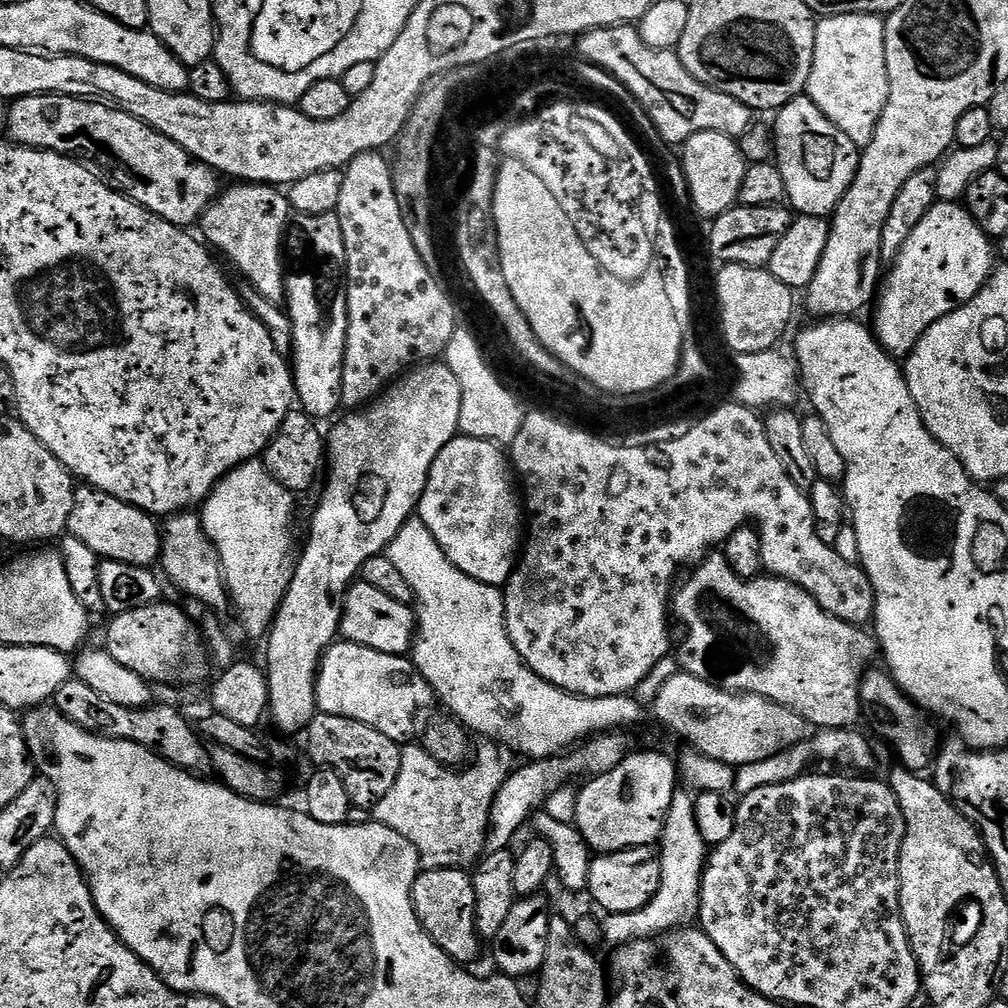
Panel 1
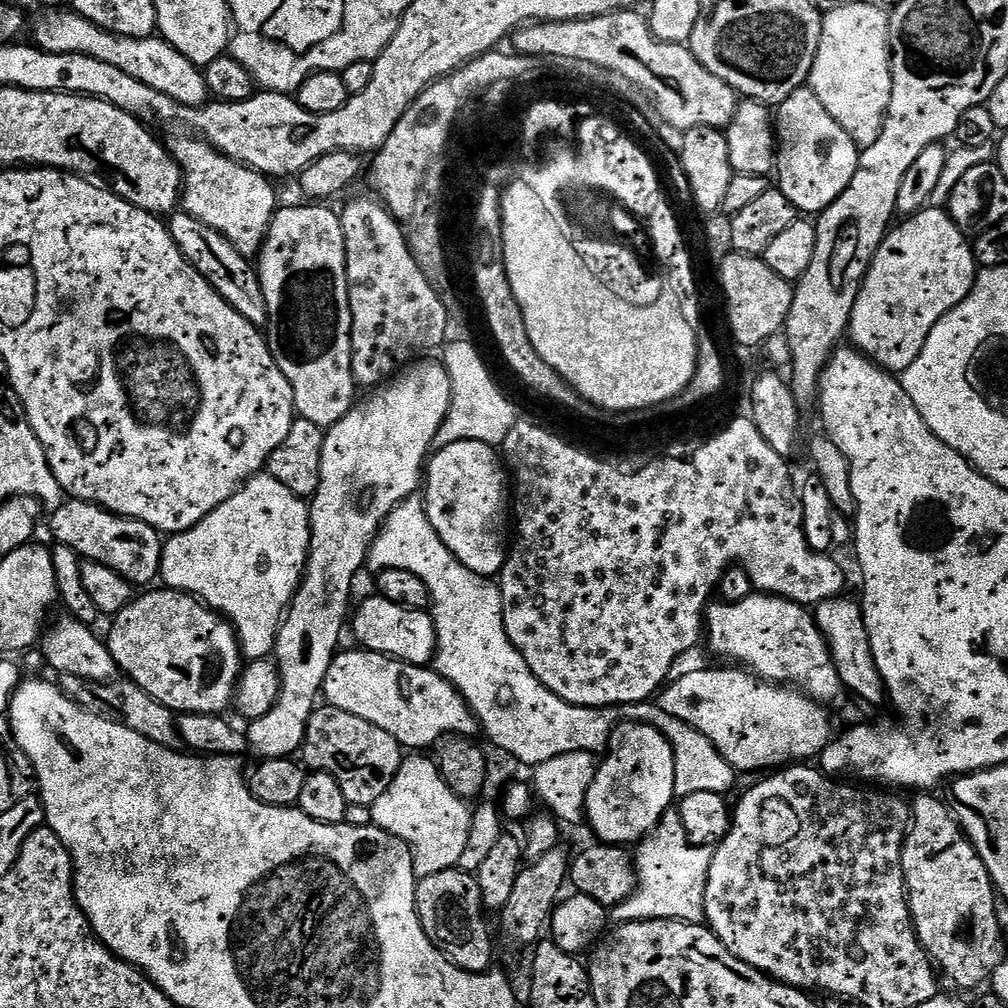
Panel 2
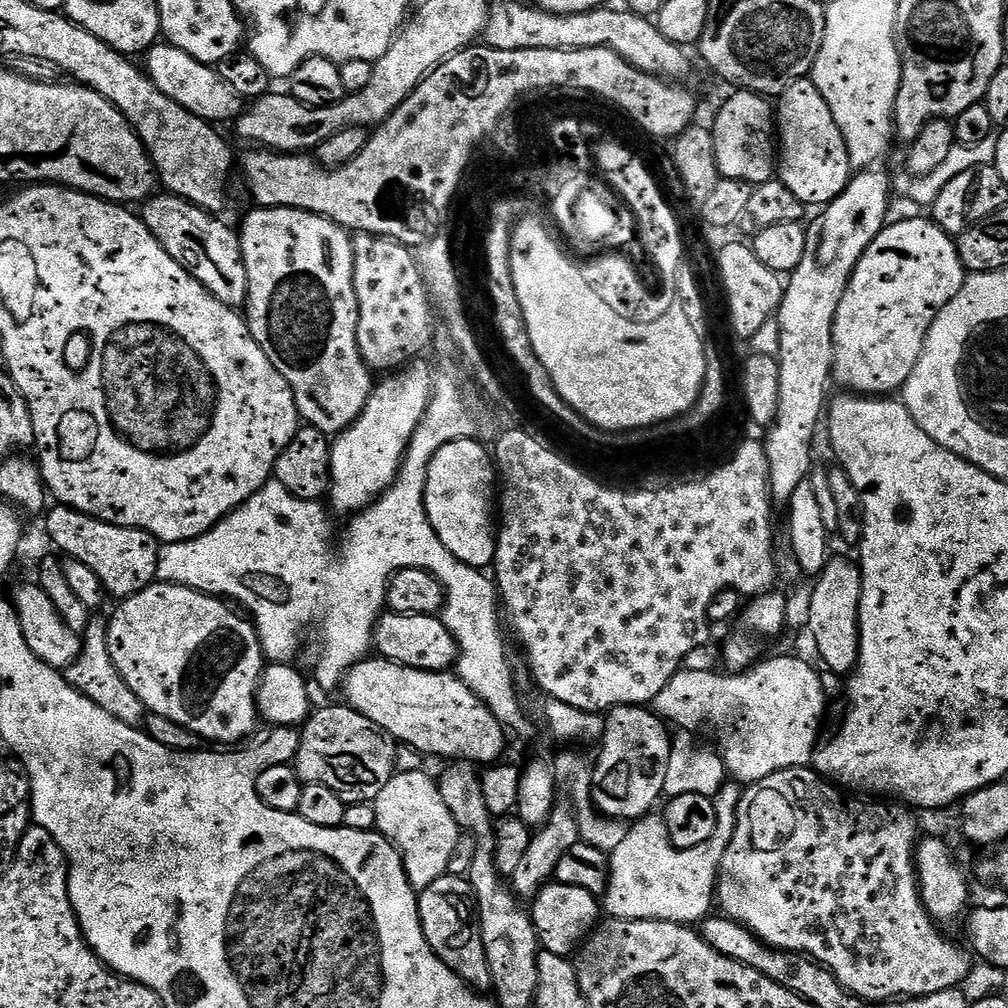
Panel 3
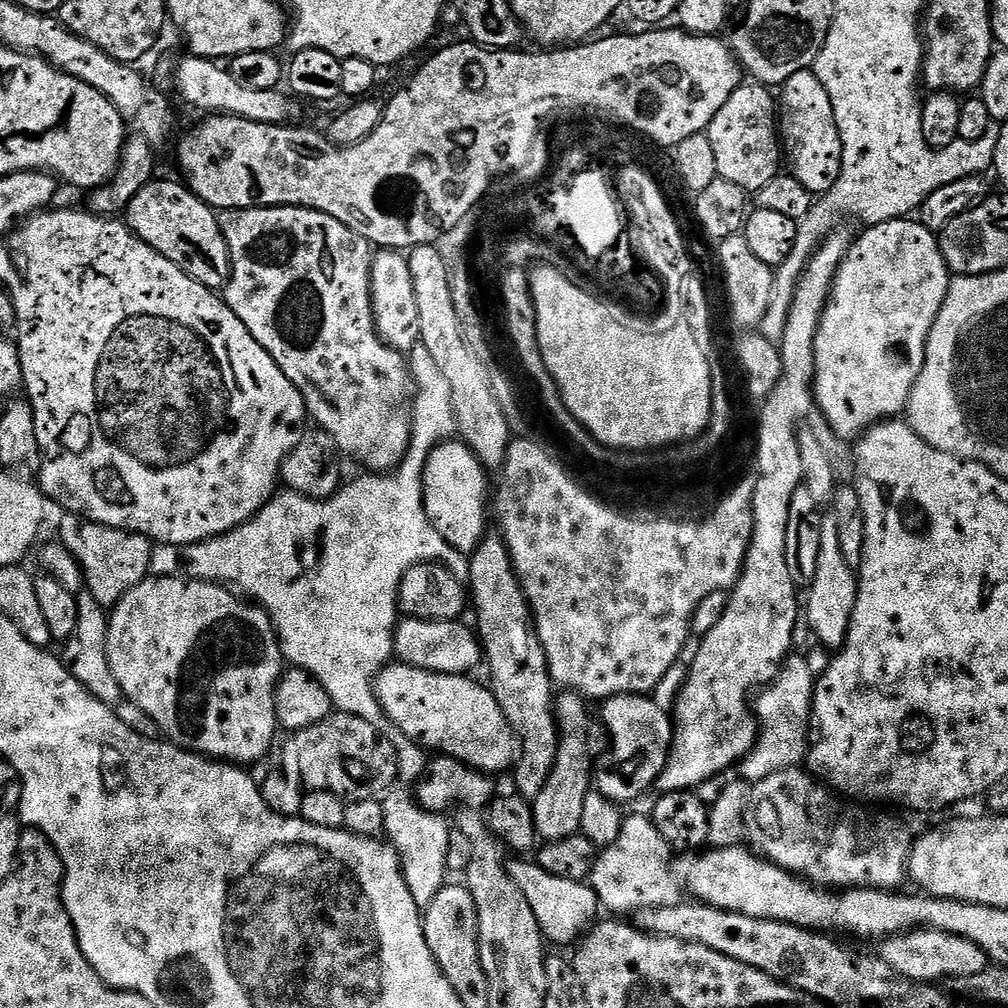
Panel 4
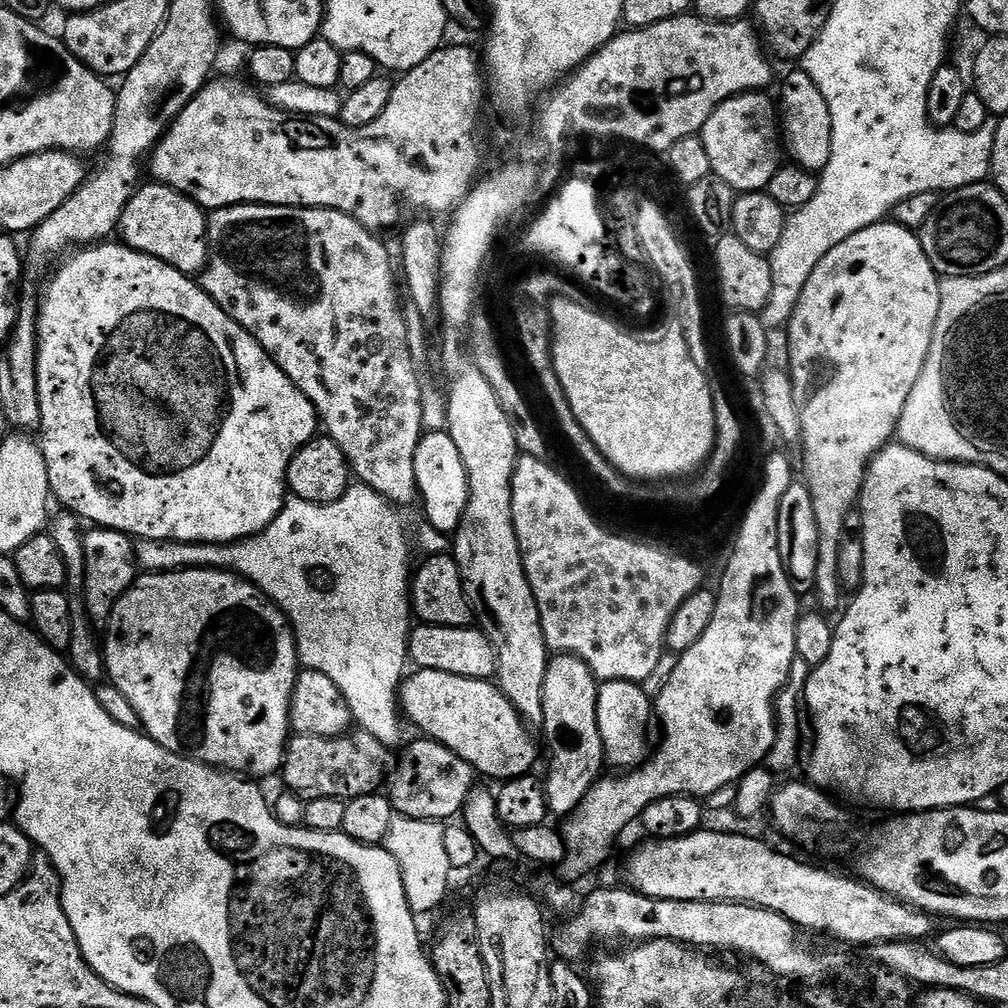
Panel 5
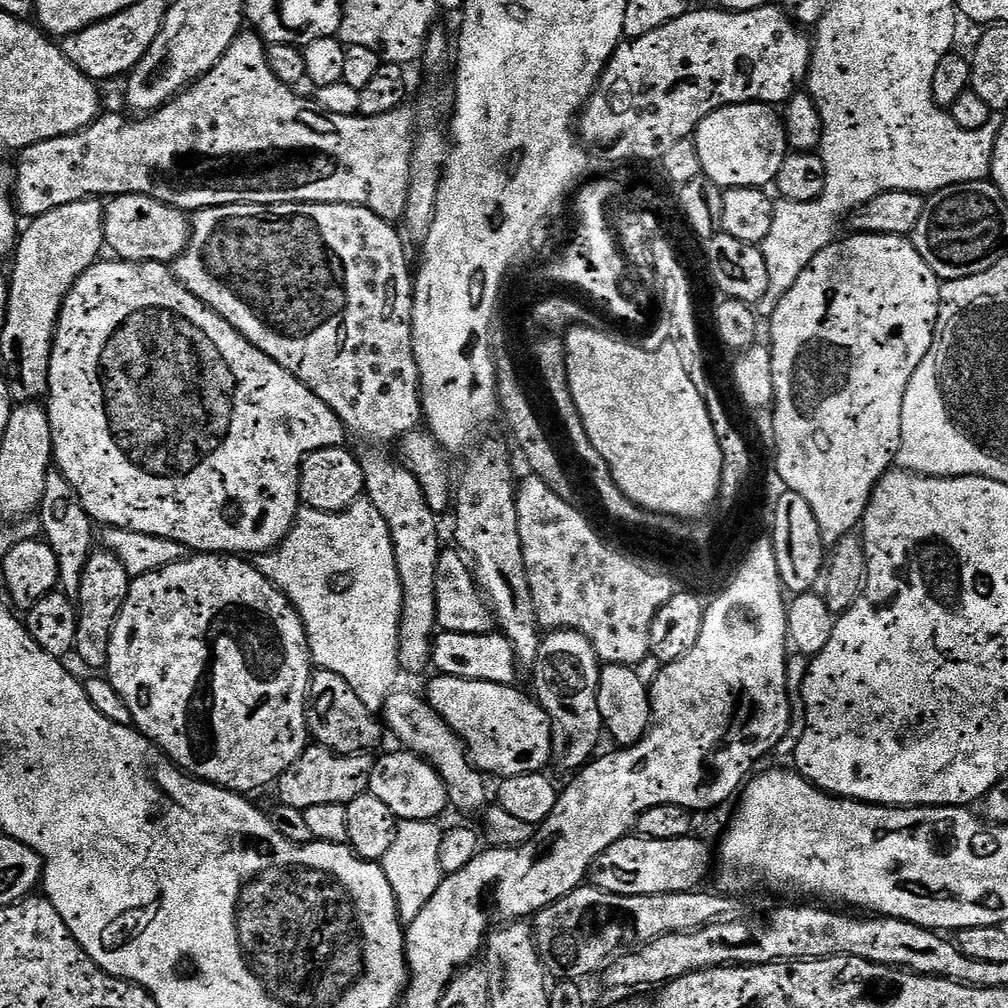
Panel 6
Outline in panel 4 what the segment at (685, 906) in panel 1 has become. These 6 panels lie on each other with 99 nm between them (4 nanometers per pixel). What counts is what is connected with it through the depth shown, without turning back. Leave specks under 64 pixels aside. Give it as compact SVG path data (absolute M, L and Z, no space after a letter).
M625 815L621 822L620 837L596 857L596 864L592 868L590 883L592 889L596 892L596 897L600 899L601 905L605 909L609 908L609 913L624 914L620 912L628 912L634 914L639 908L657 908L658 906L674 906L681 903L682 900L682 884L678 879L677 873L672 873L672 856L674 850L662 838L662 834L658 834L658 830L654 826L654 822L647 815L630 816Z

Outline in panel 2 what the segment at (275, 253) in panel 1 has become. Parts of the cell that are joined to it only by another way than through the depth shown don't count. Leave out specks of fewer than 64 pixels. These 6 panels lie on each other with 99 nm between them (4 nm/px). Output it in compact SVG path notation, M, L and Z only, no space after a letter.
M195 134L180 135L184 136L172 136L166 140L166 147L180 168L183 211L198 218L198 222L218 230L218 234L225 236L236 247L238 254L249 258L259 257L270 222L278 211L276 188L272 185L275 183L263 172L255 172L252 168L239 164L238 161L222 154L213 144L207 144L199 136Z

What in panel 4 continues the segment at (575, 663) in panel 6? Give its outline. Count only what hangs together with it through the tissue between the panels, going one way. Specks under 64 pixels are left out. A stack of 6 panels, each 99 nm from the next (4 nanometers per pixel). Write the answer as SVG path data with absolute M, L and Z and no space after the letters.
M564 690L555 697L556 727L560 730L560 749L546 786L532 800L536 834L541 841L561 840L577 835L583 826L586 798L594 784L594 765L600 751L606 748L606 729L592 717L589 701L579 692Z

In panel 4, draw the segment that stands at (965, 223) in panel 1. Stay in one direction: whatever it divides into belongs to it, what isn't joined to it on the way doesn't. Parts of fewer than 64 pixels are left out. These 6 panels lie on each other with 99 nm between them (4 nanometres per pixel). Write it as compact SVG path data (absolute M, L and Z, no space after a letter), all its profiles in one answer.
M908 218L903 222L890 224L878 224L863 229L864 233L850 246L846 258L836 271L836 277L832 283L832 293L828 296L828 305L824 307L824 313L820 319L820 325L814 338L814 362L816 363L816 379L814 381L814 404L824 415L824 420L840 436L859 437L868 431L873 424L883 421L885 418L896 418L907 409L908 399L912 393L914 382L918 382L918 374L922 374L922 366L926 358L926 346L928 335L938 318L938 310L942 310L942 302L948 293L950 273L946 262L942 258L940 241L937 233L926 230L919 219Z

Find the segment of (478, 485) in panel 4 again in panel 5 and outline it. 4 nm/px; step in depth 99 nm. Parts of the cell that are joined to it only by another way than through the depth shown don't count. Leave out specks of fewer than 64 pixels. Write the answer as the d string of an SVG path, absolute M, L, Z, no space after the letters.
M425 431L421 435L414 454L414 474L420 488L419 499L422 504L424 500L424 512L428 515L427 523L437 532L455 533L466 510L468 479L466 466L462 466L462 458L458 455L458 446L454 446L454 438L450 438L448 431Z

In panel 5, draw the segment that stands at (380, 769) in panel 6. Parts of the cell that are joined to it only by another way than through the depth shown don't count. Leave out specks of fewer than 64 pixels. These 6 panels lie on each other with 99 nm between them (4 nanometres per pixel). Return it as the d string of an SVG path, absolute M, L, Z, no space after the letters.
M419 739L412 745L409 743L399 753L400 761L397 764L395 761L389 771L386 781L387 798L392 804L393 813L415 820L448 822L451 816L459 817L464 811L464 798L474 784L474 769L440 741Z

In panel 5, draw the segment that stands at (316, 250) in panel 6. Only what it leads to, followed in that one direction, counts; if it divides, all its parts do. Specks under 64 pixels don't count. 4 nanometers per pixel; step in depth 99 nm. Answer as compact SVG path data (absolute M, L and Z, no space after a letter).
M236 204L233 208L217 208L208 216L208 264L204 267L202 273L202 287L205 294L210 297L227 314L230 318L239 321L240 325L258 341L263 348L271 354L272 360L292 379L298 386L298 390L302 390L302 394L306 394L306 398L315 406L316 415L319 423L322 425L323 431L334 442L338 442L338 446L342 450L342 454L346 454L348 459L348 467L352 469L352 475L357 481L366 486L373 488L378 494L382 494L386 499L397 506L405 506L404 504L417 503L420 488L416 484L416 475L414 474L414 454L418 450L418 442L422 433L425 431L422 422L422 394L420 393L420 385L422 377L416 373L418 361L410 354L410 346L408 345L408 322L406 319L405 309L400 309L400 300L396 297L396 280L398 284L398 276L392 273L392 260L388 257L388 252L384 249L384 244L379 235L375 232L369 232L367 228L363 228L353 216L348 216L344 212L335 212L329 208L301 208L299 206L281 206L278 204Z

